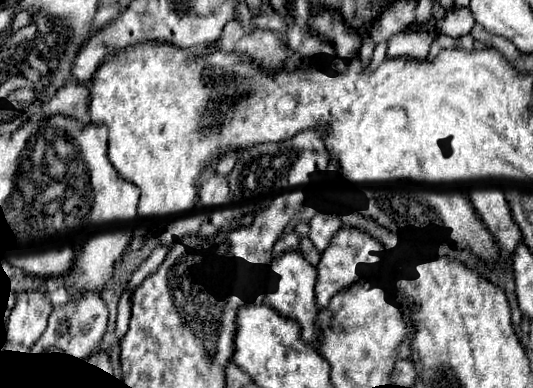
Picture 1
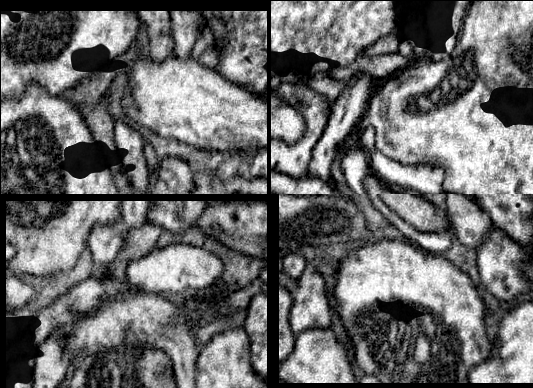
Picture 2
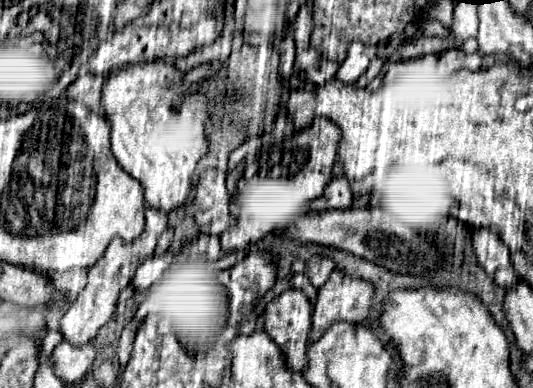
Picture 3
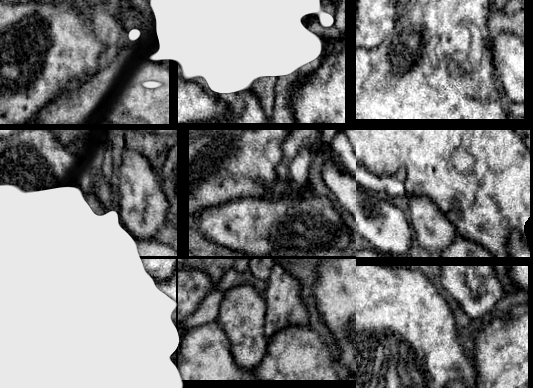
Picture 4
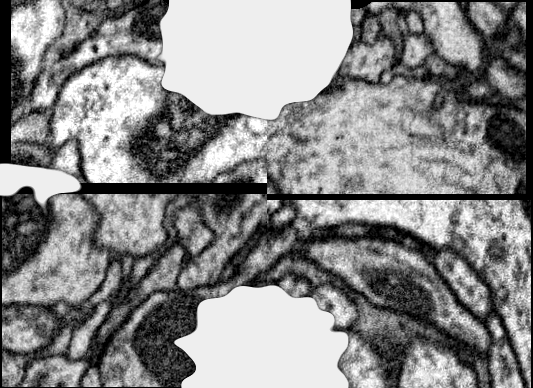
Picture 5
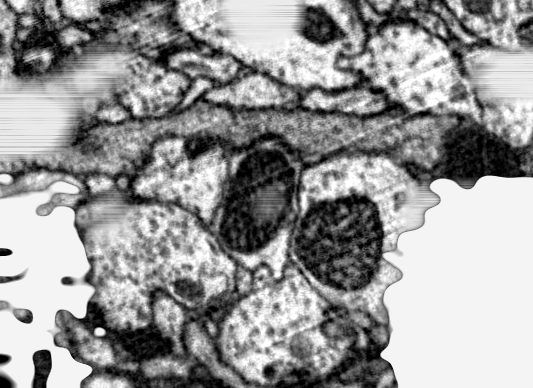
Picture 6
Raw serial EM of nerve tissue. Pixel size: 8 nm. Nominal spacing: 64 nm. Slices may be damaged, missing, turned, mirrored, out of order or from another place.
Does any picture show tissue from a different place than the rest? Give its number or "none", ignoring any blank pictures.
6

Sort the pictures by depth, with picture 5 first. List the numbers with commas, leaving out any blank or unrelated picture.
5, 1, 3, 4, 2

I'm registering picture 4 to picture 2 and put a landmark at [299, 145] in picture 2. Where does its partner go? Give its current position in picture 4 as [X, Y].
[269, 140]

